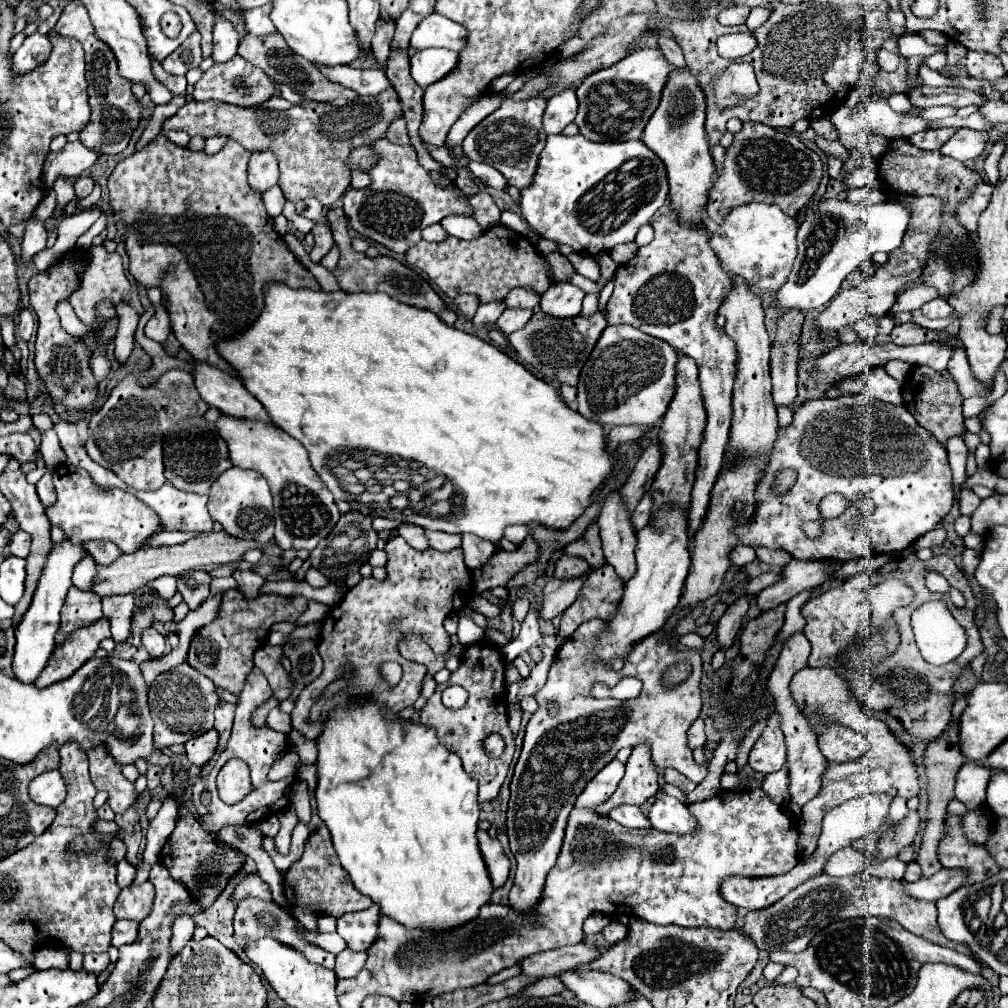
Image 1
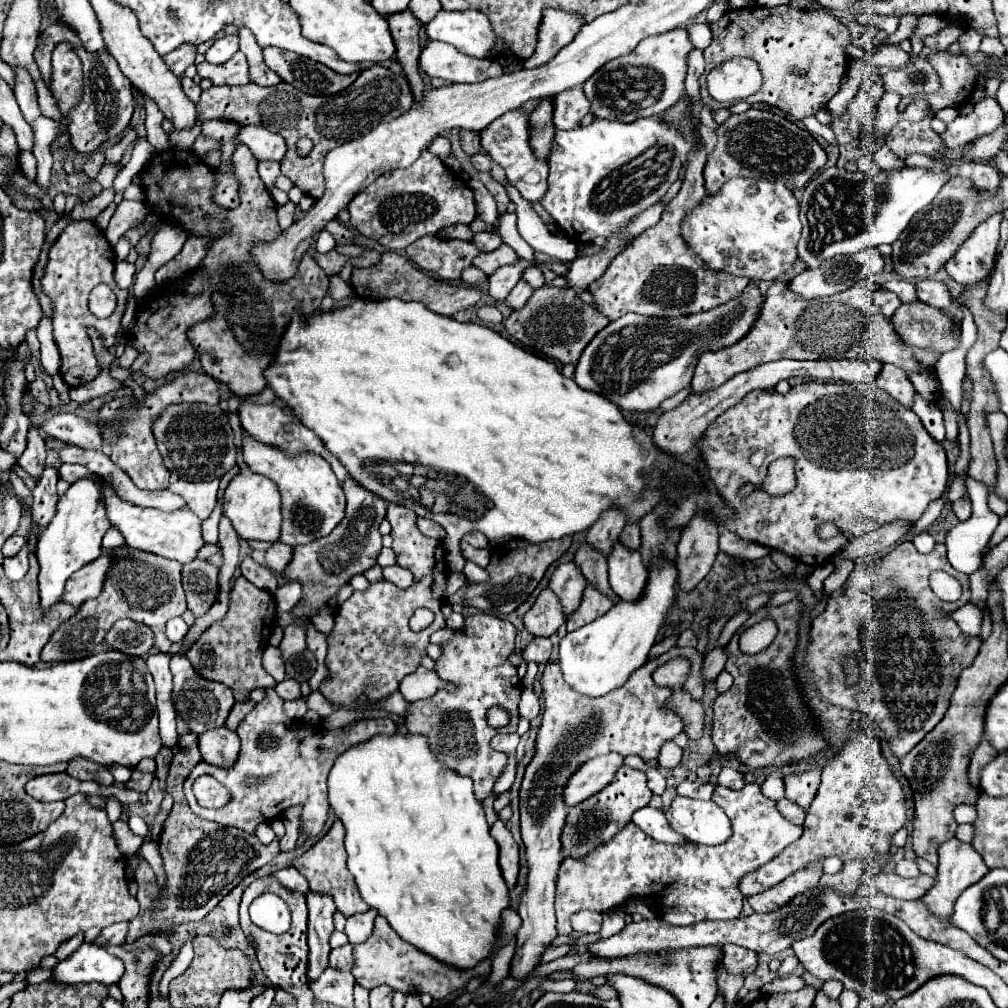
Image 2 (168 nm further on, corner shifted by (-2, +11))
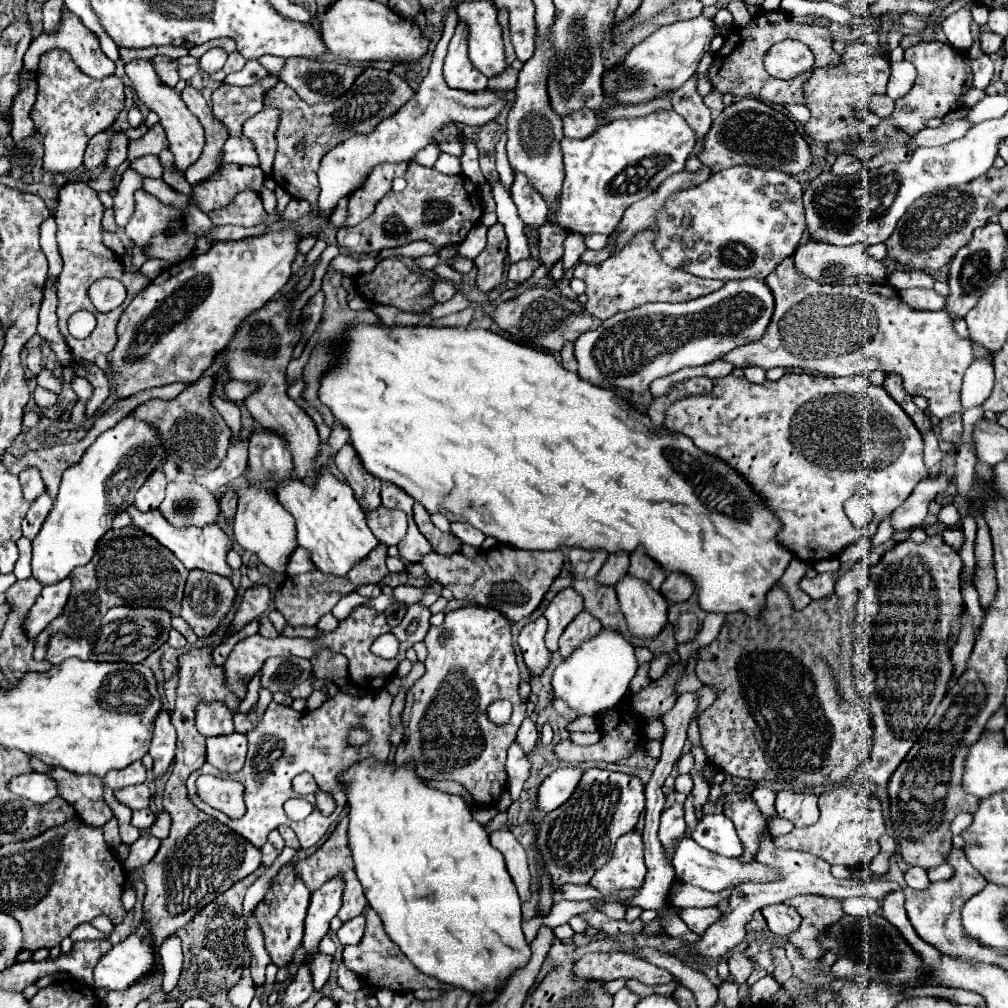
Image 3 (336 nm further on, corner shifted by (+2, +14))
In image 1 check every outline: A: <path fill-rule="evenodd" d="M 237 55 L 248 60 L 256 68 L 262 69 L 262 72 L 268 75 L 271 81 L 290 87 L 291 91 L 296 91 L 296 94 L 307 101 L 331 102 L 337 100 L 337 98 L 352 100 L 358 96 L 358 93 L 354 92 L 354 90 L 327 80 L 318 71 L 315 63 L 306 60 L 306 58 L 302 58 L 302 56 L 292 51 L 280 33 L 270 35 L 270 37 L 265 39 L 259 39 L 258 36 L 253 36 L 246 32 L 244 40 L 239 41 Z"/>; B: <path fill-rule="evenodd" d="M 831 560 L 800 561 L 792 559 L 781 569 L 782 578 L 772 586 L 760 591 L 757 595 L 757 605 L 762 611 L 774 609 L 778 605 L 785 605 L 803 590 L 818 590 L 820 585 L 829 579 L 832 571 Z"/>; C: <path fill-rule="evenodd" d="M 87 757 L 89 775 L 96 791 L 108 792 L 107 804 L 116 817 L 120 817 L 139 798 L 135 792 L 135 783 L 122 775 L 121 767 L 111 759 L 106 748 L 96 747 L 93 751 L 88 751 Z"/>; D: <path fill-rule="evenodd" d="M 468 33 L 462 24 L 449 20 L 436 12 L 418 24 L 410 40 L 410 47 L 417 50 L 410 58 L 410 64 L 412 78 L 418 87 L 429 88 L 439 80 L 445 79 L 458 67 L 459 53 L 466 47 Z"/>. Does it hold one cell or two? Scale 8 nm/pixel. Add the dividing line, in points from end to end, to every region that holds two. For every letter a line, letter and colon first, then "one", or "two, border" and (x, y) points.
A: one
B: one
C: one
D: two, border (417, 51), (427, 47), (443, 47), (458, 53)

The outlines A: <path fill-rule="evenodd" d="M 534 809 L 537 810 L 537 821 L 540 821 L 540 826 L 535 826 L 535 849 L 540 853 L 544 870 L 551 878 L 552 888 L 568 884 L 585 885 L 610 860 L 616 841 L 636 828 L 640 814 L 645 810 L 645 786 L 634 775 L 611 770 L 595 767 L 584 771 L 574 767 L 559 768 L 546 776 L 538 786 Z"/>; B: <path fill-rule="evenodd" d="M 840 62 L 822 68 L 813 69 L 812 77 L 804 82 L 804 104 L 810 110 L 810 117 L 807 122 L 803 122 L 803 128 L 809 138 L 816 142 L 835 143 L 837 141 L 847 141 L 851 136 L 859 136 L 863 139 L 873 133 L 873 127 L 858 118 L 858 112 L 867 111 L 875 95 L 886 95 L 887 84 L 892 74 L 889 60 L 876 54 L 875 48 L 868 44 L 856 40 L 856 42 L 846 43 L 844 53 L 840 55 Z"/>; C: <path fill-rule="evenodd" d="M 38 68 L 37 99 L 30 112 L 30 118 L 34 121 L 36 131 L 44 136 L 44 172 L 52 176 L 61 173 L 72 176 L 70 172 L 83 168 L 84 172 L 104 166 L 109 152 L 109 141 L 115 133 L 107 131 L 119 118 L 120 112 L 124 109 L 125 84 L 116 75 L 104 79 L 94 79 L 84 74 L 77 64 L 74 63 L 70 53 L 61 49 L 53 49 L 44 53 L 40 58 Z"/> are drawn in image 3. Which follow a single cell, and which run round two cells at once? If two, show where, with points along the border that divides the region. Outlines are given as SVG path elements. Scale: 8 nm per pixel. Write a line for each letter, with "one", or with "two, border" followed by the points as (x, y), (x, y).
A: two, border (583, 771), (567, 800), (538, 818)
B: one
C: two, border (106, 131), (99, 131), (87, 143), (83, 154), (82, 167)

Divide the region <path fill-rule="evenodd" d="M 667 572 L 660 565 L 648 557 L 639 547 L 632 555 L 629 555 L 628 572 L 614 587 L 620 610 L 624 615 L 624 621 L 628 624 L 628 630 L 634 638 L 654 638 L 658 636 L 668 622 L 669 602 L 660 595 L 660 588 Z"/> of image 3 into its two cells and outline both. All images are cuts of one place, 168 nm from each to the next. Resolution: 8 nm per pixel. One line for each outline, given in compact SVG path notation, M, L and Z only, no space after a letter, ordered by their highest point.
M639 547L632 555L629 555L628 575L647 582L653 590L660 591L667 572L660 568L660 565L648 557L644 550Z
M627 573L614 589L624 621L634 638L654 638L669 624L669 602L647 582Z

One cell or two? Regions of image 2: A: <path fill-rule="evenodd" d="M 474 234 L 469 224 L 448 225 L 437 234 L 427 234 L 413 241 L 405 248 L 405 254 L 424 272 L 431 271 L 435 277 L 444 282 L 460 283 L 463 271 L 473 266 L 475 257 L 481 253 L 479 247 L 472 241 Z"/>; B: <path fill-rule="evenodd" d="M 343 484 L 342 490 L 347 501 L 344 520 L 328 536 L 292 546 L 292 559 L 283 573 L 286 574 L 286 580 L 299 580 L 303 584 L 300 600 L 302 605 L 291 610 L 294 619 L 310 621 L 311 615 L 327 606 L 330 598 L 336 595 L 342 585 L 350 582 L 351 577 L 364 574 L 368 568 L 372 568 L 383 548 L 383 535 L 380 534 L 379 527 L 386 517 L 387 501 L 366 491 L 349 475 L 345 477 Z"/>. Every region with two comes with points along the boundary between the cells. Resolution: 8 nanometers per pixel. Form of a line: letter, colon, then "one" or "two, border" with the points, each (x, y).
A: two, border (436, 234), (442, 238), (471, 240)
B: one

